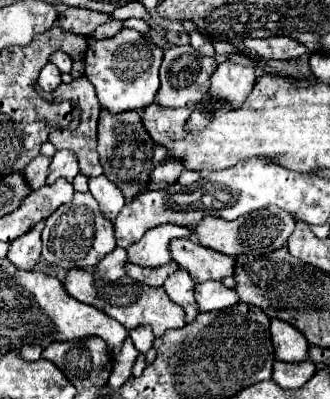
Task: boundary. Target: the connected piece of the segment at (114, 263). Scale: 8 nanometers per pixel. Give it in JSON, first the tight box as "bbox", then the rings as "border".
{"bbox":[92,248,126,280],"border":[[[114,248],[94,266],[92,274],[100,280],[118,280],[124,276],[124,264],[126,264],[126,250]]]}

